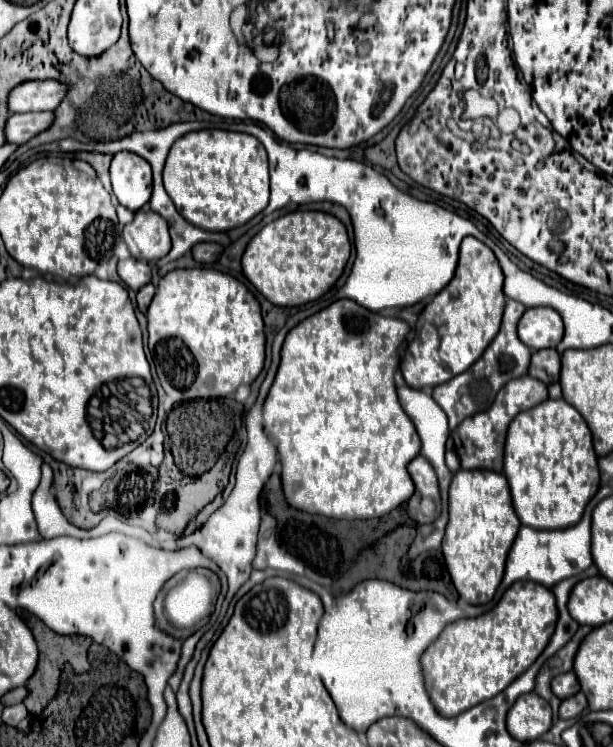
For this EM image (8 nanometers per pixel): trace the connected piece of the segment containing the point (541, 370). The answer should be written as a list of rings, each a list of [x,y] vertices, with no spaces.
[[[552,348],[534,352],[528,374],[532,378],[542,380],[544,384],[558,382],[558,378],[560,378],[560,354],[556,350],[552,350]]]

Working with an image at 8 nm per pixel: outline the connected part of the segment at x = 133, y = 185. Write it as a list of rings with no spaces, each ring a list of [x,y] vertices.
[[[118,152],[110,166],[112,190],[118,202],[130,212],[138,212],[152,194],[150,164],[132,152]]]

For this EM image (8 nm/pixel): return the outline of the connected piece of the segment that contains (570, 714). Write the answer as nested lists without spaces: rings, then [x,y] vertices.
[[[578,692],[578,694],[574,694],[574,696],[570,696],[570,698],[566,698],[566,700],[562,700],[560,708],[559,708],[559,717],[561,719],[567,720],[572,719],[584,708],[588,707],[588,700],[582,692]]]

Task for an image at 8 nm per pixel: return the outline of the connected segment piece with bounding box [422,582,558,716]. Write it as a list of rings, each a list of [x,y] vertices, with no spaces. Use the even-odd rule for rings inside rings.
[[[516,582],[512,584],[498,606],[478,618],[456,620],[446,626],[446,630],[438,636],[438,640],[424,652],[422,666],[426,674],[426,690],[442,716],[458,716],[460,712],[494,698],[506,686],[510,686],[522,672],[526,672],[534,660],[548,646],[558,620],[556,598],[550,588],[536,582]]]

